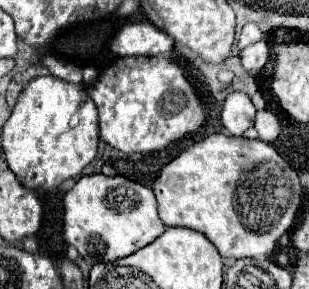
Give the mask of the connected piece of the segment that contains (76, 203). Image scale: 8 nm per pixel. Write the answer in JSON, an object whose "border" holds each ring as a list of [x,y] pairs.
{"border":[[[81,176],[65,194],[63,206],[65,242],[75,246],[87,264],[125,258],[165,232],[165,224],[161,224],[157,216],[157,198],[153,190],[125,176]]]}

